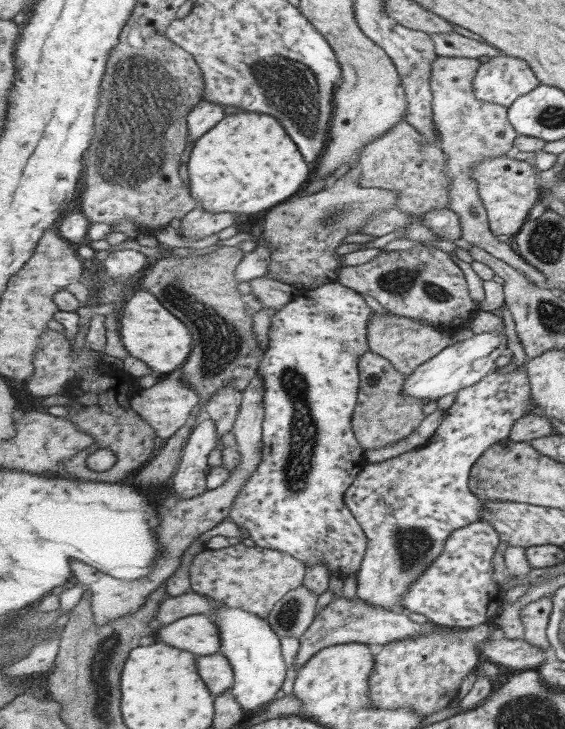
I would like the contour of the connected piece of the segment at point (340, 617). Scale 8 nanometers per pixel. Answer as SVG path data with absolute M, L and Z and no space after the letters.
M344 597L337 598L317 614L309 629L301 636L301 650L295 659L295 668L297 671L301 670L319 650L333 644L359 642L378 648L385 644L391 644L391 642L397 642L397 640L417 638L421 634L429 634L429 632L441 630L441 628L441 625L435 625L429 621L422 624L413 622L408 615L367 604L361 598L355 597L352 600L347 600Z

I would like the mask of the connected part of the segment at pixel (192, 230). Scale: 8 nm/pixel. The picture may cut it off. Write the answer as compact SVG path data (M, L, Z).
M199 207L180 220L178 234L189 239L199 240L233 226L237 216L238 214L234 212L213 213Z

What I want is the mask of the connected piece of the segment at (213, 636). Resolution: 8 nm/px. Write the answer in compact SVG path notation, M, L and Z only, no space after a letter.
M193 614L161 626L156 639L200 656L221 652L221 629L210 615Z

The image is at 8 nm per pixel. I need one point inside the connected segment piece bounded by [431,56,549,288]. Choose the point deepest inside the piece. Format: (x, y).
(471, 130)

